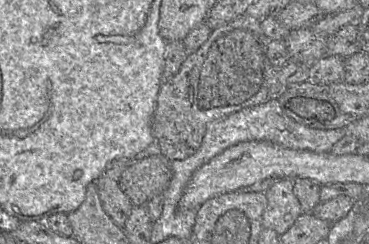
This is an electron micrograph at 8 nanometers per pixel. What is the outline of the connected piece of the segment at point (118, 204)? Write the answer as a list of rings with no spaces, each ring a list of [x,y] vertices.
[[[118,159],[112,161],[96,180],[98,194],[104,211],[113,222],[124,228],[134,205],[120,187],[123,172],[133,163],[132,159]]]

